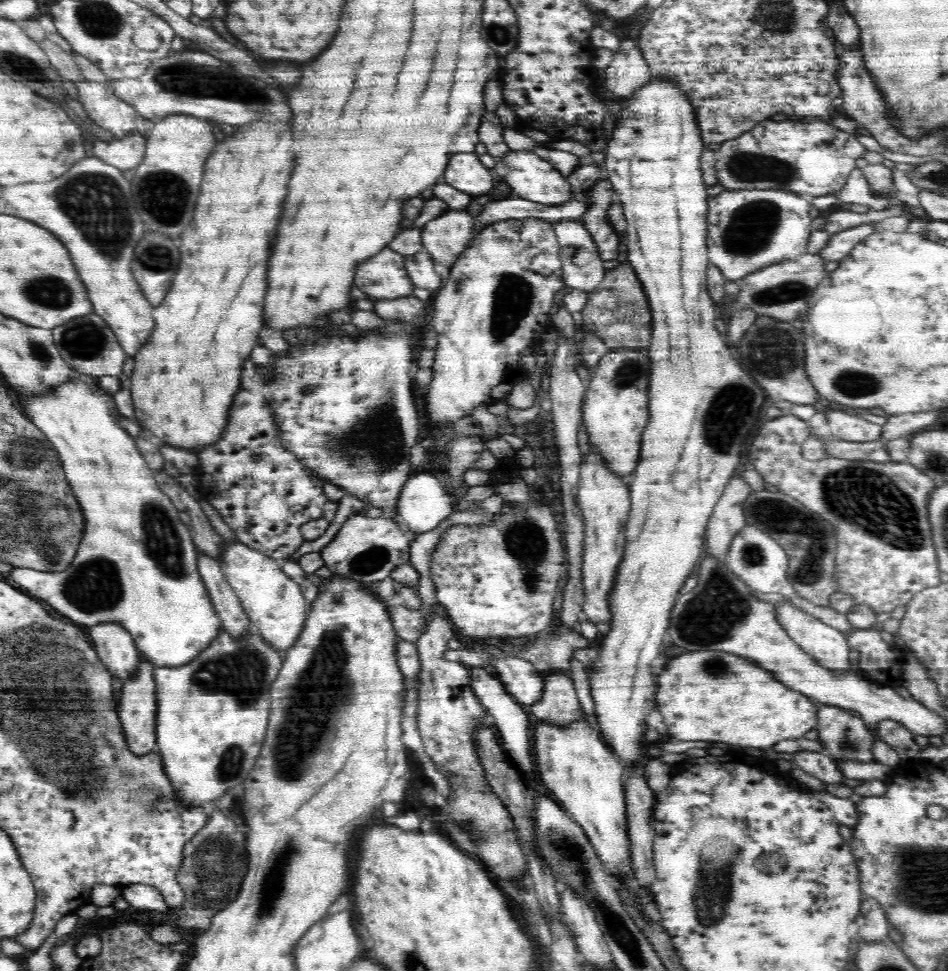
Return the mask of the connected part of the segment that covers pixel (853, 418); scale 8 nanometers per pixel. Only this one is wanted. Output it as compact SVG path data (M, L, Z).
M832 410L828 414L828 424L834 440L850 440L850 442L870 442L882 436L882 426L862 420L858 414L848 414L840 410Z

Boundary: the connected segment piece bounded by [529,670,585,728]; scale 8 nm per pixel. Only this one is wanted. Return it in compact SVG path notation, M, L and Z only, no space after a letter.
M552 670L551 676L544 680L542 698L530 705L530 714L541 722L561 728L580 720L585 713L574 690L573 680L565 678L563 673L556 673L556 670Z

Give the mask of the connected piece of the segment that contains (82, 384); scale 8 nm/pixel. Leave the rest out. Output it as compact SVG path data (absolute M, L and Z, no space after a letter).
M73 370L72 378L66 384L54 388L54 392L46 396L29 398L13 394L28 418L54 444L68 484L82 508L85 527L76 558L62 572L16 567L10 576L2 578L10 586L54 608L73 625L89 628L100 624L122 625L141 657L156 667L175 668L190 664L219 636L221 619L200 577L197 567L199 554L192 533L178 517L179 510L170 497L160 490L153 470L140 454L133 438L113 420L112 412L120 414L113 397L101 389L98 377L77 370Z

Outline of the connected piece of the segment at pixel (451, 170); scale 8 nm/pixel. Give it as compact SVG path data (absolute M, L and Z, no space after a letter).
M476 153L456 154L448 162L442 182L473 198L480 198L492 190L494 170L485 168Z

